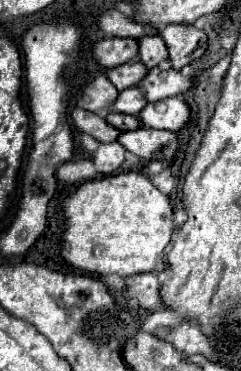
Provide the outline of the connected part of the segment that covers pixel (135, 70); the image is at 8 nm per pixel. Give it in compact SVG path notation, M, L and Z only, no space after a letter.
M126 62L126 64L120 64L116 68L108 68L106 76L118 90L124 90L124 88L136 86L144 78L144 72L148 72L148 68L144 68L144 64Z

